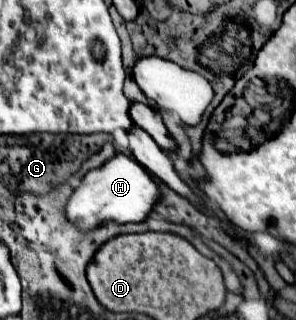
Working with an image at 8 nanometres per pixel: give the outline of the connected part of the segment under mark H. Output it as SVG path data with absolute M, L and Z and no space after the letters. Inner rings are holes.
M116 153L102 167L92 169L84 175L78 189L74 189L66 205L66 215L72 223L76 223L84 231L98 227L104 221L140 223L148 219L148 215L152 213L154 205L160 199L162 199L160 187L158 183L152 181L152 177L144 171L144 167L140 167L140 163L136 163L130 155Z

